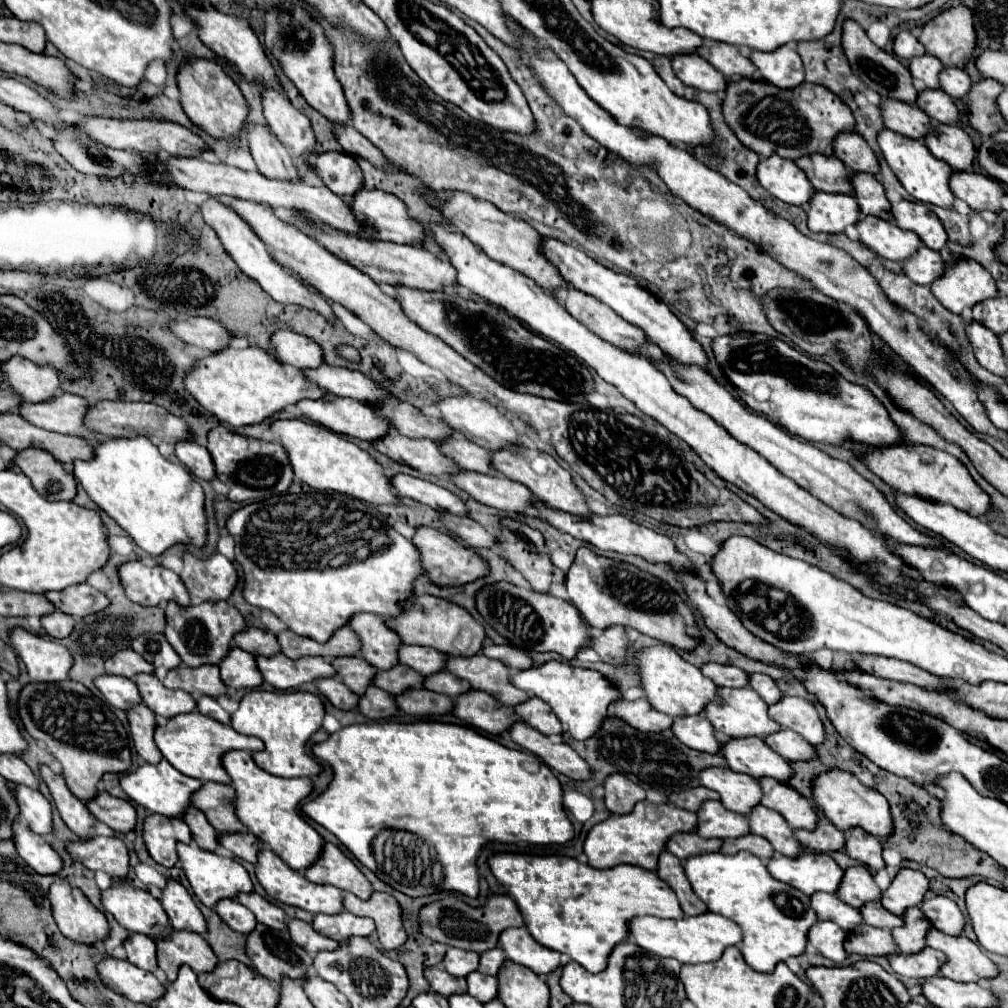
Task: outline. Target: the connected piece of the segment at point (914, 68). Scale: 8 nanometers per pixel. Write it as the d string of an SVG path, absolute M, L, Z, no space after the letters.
M924 54L924 56L914 56L908 64L910 72L914 78L924 80L928 88L940 88L938 84L938 72L942 70L942 62L936 56Z

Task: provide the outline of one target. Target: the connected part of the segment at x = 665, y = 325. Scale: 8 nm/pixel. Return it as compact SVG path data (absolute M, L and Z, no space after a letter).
M548 238L544 242L544 256L562 272L566 282L574 284L574 288L578 288L578 290L602 300L618 316L622 316L626 322L640 326L646 332L646 336L664 350L666 356L670 356L672 360L676 360L682 366L698 366L702 370L708 370L706 368L708 366L708 356L706 356L704 348L700 346L700 342L696 342L692 338L692 332L684 326L684 322L680 322L676 318L676 314L668 308L668 304L658 300L648 290L640 288L638 282L632 276L618 274L618 272L598 264L596 260L592 260L584 252L576 250L574 246L566 246L566 244L562 244L562 242L554 240L554 238Z

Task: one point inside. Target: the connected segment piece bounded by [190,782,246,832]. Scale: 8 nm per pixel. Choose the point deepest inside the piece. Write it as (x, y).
(213, 799)

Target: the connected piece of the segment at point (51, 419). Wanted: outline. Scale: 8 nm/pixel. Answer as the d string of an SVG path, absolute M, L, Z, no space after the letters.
M58 394L52 400L28 404L22 402L18 406L18 414L32 422L38 424L40 428L62 432L62 434L76 434L90 438L92 444L98 442L96 436L90 436L90 432L82 432L82 412L86 410L86 400L74 394Z

